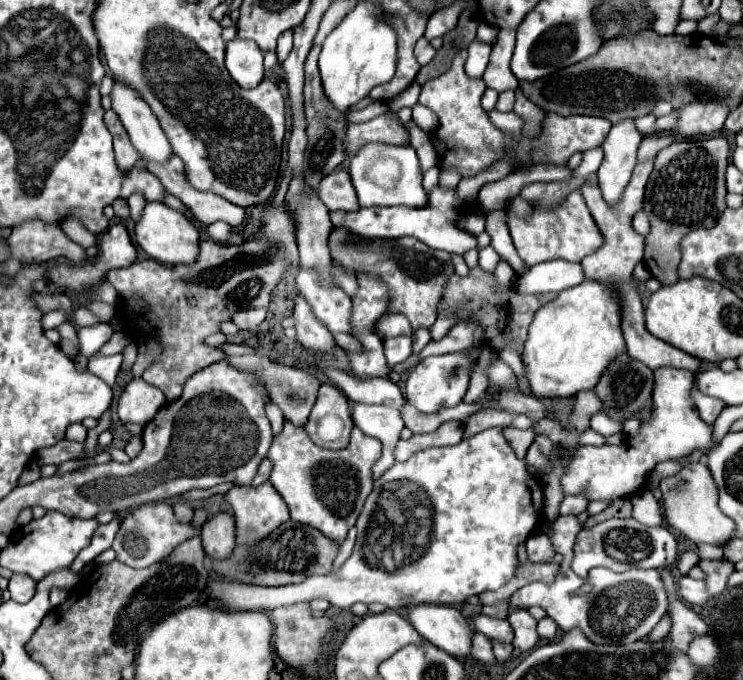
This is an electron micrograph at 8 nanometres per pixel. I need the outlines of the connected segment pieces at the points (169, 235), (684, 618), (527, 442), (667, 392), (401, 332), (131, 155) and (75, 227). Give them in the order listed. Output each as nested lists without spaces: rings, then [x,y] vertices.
[[[147,202],[139,222],[135,222],[135,240],[137,244],[153,258],[163,264],[191,264],[197,258],[199,232],[185,214],[165,206],[163,202]]]
[[[659,570],[661,578],[665,582],[667,588],[667,596],[669,596],[669,614],[673,616],[673,628],[671,634],[667,636],[671,640],[671,644],[683,652],[687,652],[689,642],[697,636],[705,636],[709,634],[709,626],[691,610],[687,608],[681,600],[677,600],[677,586],[673,580],[673,574],[669,570]]]
[[[513,426],[505,428],[505,430],[503,430],[503,436],[505,436],[505,440],[509,442],[509,446],[515,450],[517,458],[525,458],[527,448],[533,444],[533,438],[535,438],[533,428],[529,428],[529,430],[519,430],[519,428],[513,428]]]
[[[679,368],[655,370],[655,392],[651,416],[641,424],[635,438],[627,438],[619,446],[579,446],[573,454],[573,462],[561,476],[561,488],[565,496],[583,494],[587,500],[615,500],[627,498],[641,490],[651,470],[663,460],[679,460],[695,450],[711,450],[713,426],[705,424],[697,412],[695,402],[689,396],[693,388],[693,372]]]
[[[385,314],[375,324],[375,332],[379,338],[393,338],[393,336],[409,336],[411,326],[403,314]]]
[[[113,110],[105,112],[105,124],[109,128],[109,132],[113,134],[113,146],[115,146],[115,162],[121,170],[131,170],[131,166],[139,160],[137,150],[133,148],[125,128],[121,126],[121,120],[117,118],[117,114]]]
[[[69,218],[61,224],[61,228],[70,240],[87,249],[97,244],[97,236],[90,233],[76,218]]]

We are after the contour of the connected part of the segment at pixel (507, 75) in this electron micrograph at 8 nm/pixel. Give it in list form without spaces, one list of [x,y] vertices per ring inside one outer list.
[[[499,30],[499,42],[491,50],[489,66],[483,74],[483,80],[487,88],[493,88],[497,92],[503,90],[515,90],[519,86],[519,80],[509,68],[513,46],[515,46],[515,30]]]

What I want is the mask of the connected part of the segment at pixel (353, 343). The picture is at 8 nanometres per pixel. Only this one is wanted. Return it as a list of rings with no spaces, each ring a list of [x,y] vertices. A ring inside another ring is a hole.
[[[333,334],[336,344],[348,351],[361,351],[362,346],[360,342],[353,336],[349,334]]]

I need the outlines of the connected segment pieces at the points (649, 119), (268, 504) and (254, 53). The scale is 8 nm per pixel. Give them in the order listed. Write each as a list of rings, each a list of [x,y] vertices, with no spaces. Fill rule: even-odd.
[[[648,114],[647,116],[635,120],[637,129],[646,135],[654,133],[655,122],[656,118],[653,114]]]
[[[269,480],[257,488],[235,486],[227,492],[225,500],[231,506],[233,516],[237,518],[237,544],[255,544],[255,542],[263,540],[265,536],[269,536],[277,526],[281,526],[289,520],[287,504],[281,498],[281,494],[277,494],[277,490],[273,488],[273,484]]]
[[[235,38],[227,42],[225,66],[231,78],[245,90],[259,86],[261,80],[265,78],[263,52],[257,48],[255,42],[249,42],[249,40]]]

